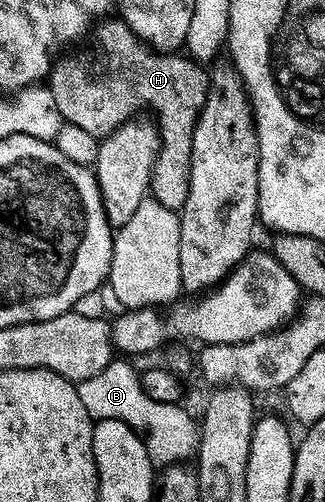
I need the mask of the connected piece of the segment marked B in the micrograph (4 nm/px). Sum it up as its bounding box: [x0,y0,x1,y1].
[76,359,198,467]

